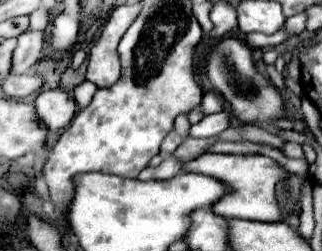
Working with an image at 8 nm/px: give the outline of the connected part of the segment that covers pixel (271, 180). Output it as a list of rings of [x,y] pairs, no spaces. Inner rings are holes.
[[[203,153],[197,159],[183,163],[185,173],[203,173],[211,175],[217,181],[223,181],[231,189],[227,197],[221,197],[211,211],[227,219],[249,219],[249,221],[283,221],[285,211],[277,207],[275,183],[287,177],[287,171],[279,167],[273,159],[263,155],[223,155],[223,153]]]

